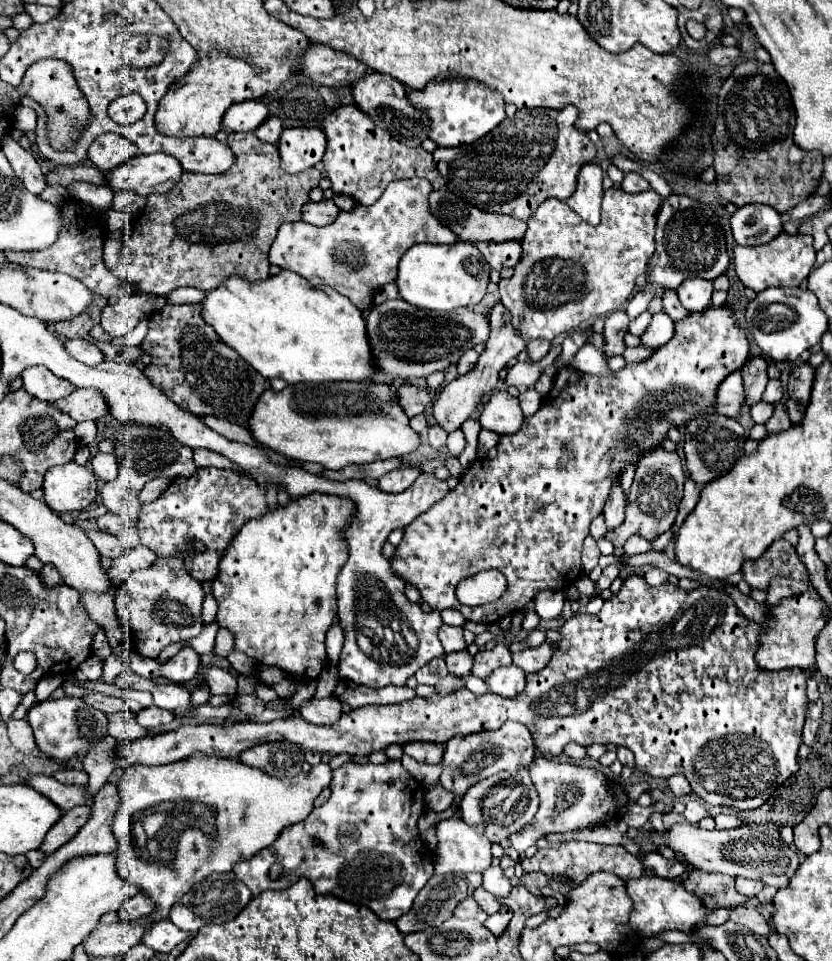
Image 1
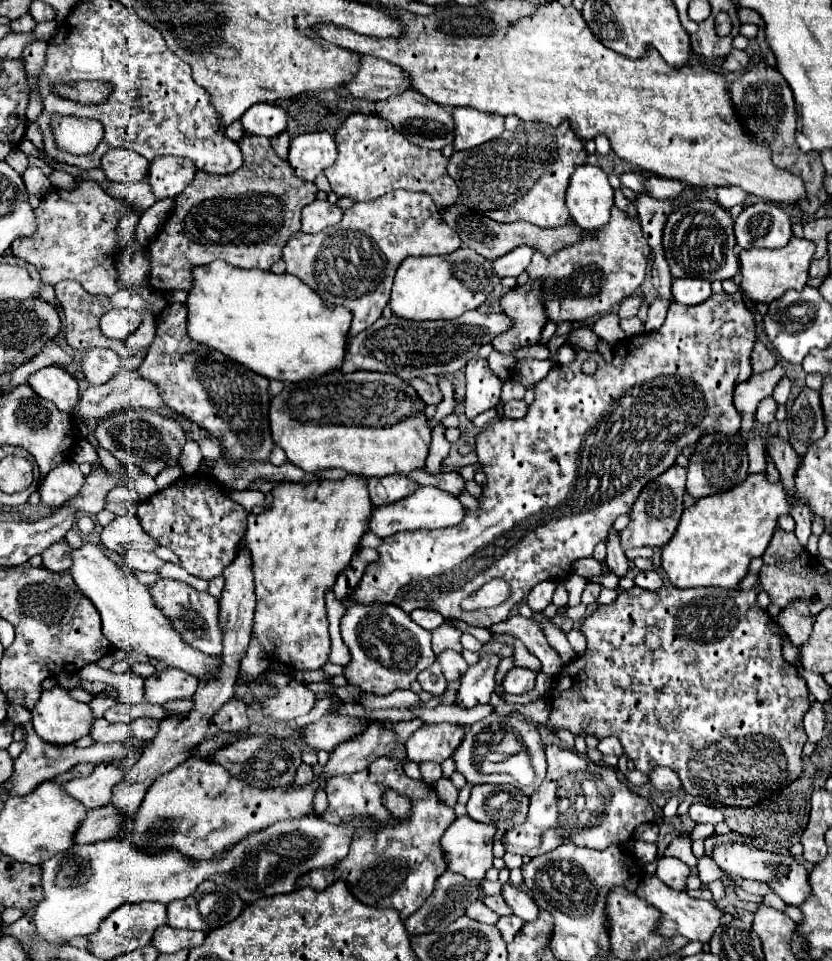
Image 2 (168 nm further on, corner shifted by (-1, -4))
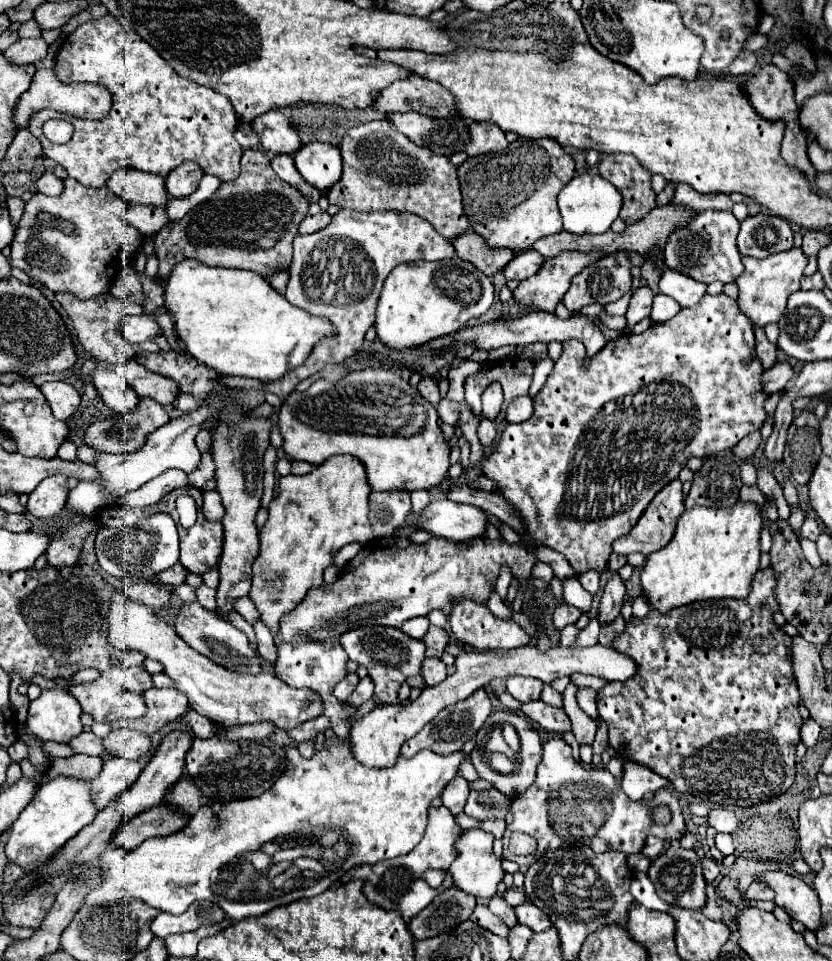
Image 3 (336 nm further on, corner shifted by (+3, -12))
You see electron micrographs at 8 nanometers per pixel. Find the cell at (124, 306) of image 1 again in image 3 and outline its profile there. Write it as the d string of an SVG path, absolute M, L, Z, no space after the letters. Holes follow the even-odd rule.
M140 314L140 316L124 316L122 324L120 324L120 334L126 338L126 342L136 344L136 342L144 342L152 336L158 334L158 324L154 322L154 318L150 314Z

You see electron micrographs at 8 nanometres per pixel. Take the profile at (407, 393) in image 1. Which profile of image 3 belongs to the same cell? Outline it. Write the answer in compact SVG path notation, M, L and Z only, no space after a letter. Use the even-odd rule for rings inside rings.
M424 376L424 378L422 378L422 382L418 384L418 392L420 392L426 400L430 400L430 404L434 404L434 406L440 402L438 386L434 384L434 380L432 380L430 376Z

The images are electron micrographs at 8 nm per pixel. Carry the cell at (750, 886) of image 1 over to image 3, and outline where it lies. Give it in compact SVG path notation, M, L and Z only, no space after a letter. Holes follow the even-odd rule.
M754 880L752 884L746 889L745 896L748 899L753 900L761 900L761 901L772 901L774 900L774 892L766 886L766 884L762 884L762 882L758 882L758 880Z

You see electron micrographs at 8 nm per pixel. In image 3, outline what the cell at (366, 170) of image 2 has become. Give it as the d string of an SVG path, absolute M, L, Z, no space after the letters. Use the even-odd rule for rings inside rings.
M374 120L350 128L340 142L340 152L344 170L342 180L334 188L328 188L330 204L356 212L408 210L428 220L448 240L470 228L462 210L456 168L446 156L412 144L390 122Z

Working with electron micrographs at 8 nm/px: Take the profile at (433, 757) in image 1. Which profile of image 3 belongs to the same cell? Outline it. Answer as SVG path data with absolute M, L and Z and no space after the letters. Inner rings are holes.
M484 690L474 692L472 696L468 696L466 700L454 704L454 706L446 706L434 720L430 720L414 738L410 738L408 742L404 742L402 746L402 756L412 758L416 752L420 750L432 750L438 754L450 754L450 752L458 752L462 750L462 746L466 744L466 740L470 740L472 736L476 736L476 732L482 728L482 724L486 722L486 718L490 716L490 698Z

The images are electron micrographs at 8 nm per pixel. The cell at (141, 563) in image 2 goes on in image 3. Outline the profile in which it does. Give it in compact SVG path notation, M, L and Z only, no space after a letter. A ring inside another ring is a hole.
M176 562L172 568L158 572L158 576L154 576L154 582L160 582L160 584L182 584L186 574L188 572L182 568L182 564Z

